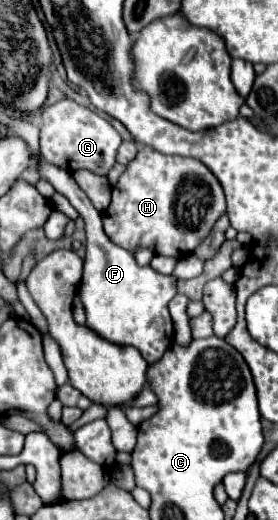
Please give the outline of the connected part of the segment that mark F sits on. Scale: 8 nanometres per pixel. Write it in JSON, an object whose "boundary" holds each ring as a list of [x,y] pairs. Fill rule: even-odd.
{"boundary":[[[42,159],[34,167],[46,181],[54,185],[58,193],[72,203],[72,207],[84,219],[86,259],[84,277],[80,283],[80,301],[86,311],[86,327],[114,345],[136,347],[148,365],[156,363],[174,341],[174,325],[170,321],[168,301],[176,295],[176,279],[172,275],[154,271],[152,267],[136,265],[132,253],[126,253],[126,249],[110,243],[104,229],[98,225],[98,211],[70,173],[54,165],[46,165]]]}

